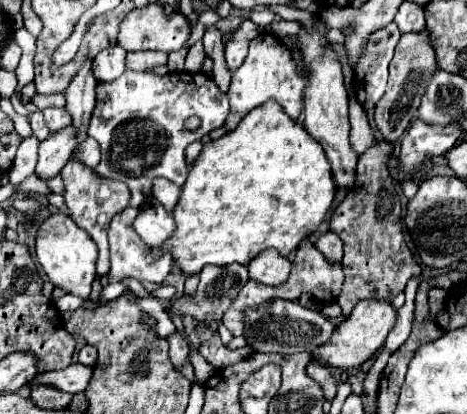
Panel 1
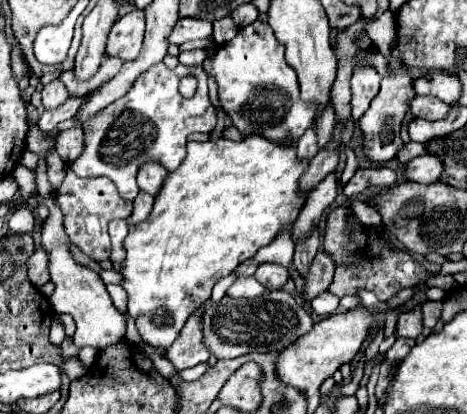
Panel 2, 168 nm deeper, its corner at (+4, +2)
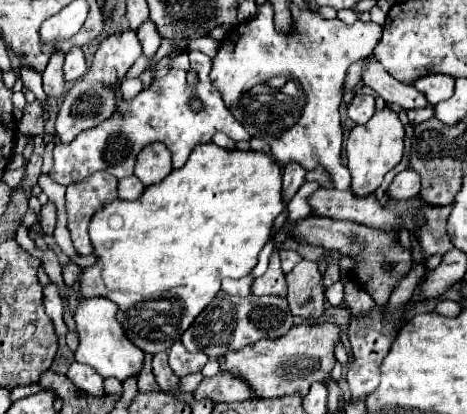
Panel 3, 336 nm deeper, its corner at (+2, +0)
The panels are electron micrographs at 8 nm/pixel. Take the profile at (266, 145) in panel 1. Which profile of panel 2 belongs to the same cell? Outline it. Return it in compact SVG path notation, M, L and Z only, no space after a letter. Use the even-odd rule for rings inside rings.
M249 135L245 137L243 141L229 141L229 139L217 139L217 141L207 141L207 143L189 143L187 145L187 157L183 159L183 163L171 171L165 179L165 183L161 185L161 191L155 195L155 203L153 203L153 209L151 209L151 215L149 219L129 227L129 233L125 237L125 265L123 265L123 271L121 271L121 277L123 277L123 289L127 291L127 315L135 321L135 327L139 331L139 337L143 343L149 343L149 345L159 345L159 347L169 347L181 327L185 325L185 321L189 319L189 315L201 307L209 297L211 297L211 289L213 285L221 279L221 277L227 277L231 275L237 265L241 265L243 261L251 259L257 249L265 247L271 243L271 239L275 239L275 235L279 233L279 229L287 223L291 223L301 207L303 207L303 201L305 197L297 191L297 181L301 177L301 173L307 169L307 161L299 161L297 155L295 155L295 145L277 145L273 141L267 141L265 137L259 137L259 135Z

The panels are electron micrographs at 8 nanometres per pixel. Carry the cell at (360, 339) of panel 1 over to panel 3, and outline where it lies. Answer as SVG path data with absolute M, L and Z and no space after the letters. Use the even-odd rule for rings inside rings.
M315 323L315 325L297 325L283 339L263 339L243 351L227 351L221 357L223 371L235 371L257 393L257 397L283 397L299 395L307 397L311 383L325 381L335 367L335 345L341 341L341 327L337 323Z

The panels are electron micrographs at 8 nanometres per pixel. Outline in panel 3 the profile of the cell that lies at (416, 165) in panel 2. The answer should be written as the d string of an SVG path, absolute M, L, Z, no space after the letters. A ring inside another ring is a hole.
M409 167L395 175L391 185L387 187L387 193L393 199L409 199L415 197L419 189L421 189L421 175Z

